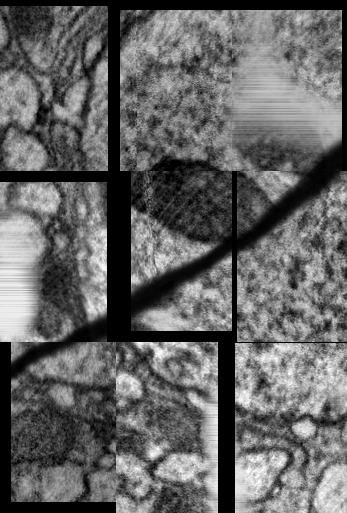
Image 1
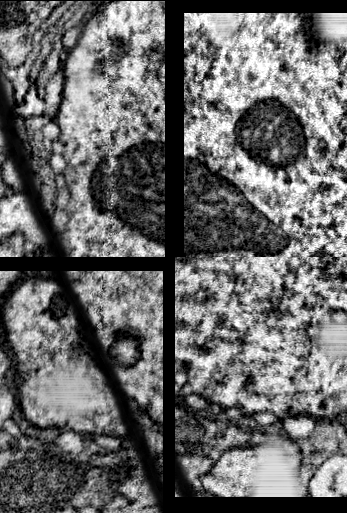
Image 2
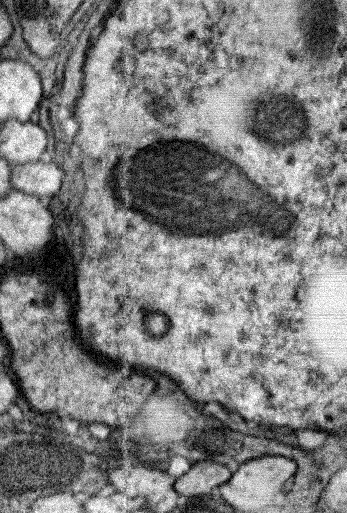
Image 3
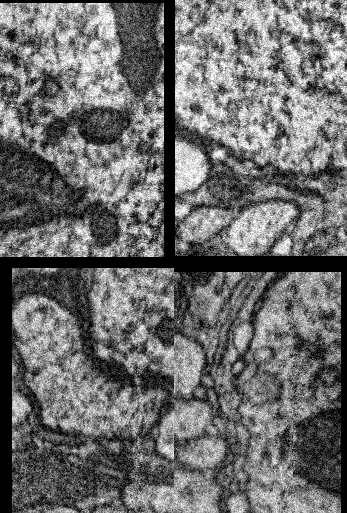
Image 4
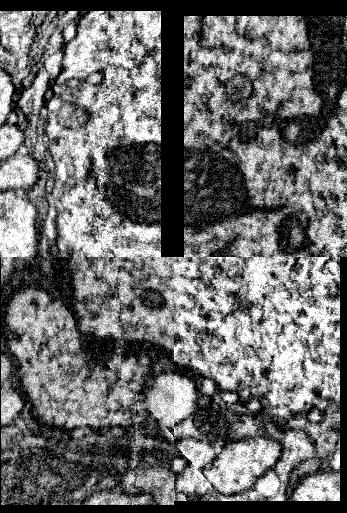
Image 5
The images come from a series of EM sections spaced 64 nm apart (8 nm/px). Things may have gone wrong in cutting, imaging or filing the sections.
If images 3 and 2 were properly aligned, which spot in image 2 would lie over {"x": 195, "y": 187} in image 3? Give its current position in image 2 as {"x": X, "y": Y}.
{"x": 195, "y": 204}

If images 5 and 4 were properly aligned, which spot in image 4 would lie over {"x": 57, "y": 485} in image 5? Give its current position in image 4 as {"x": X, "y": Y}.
{"x": 65, "y": 492}

